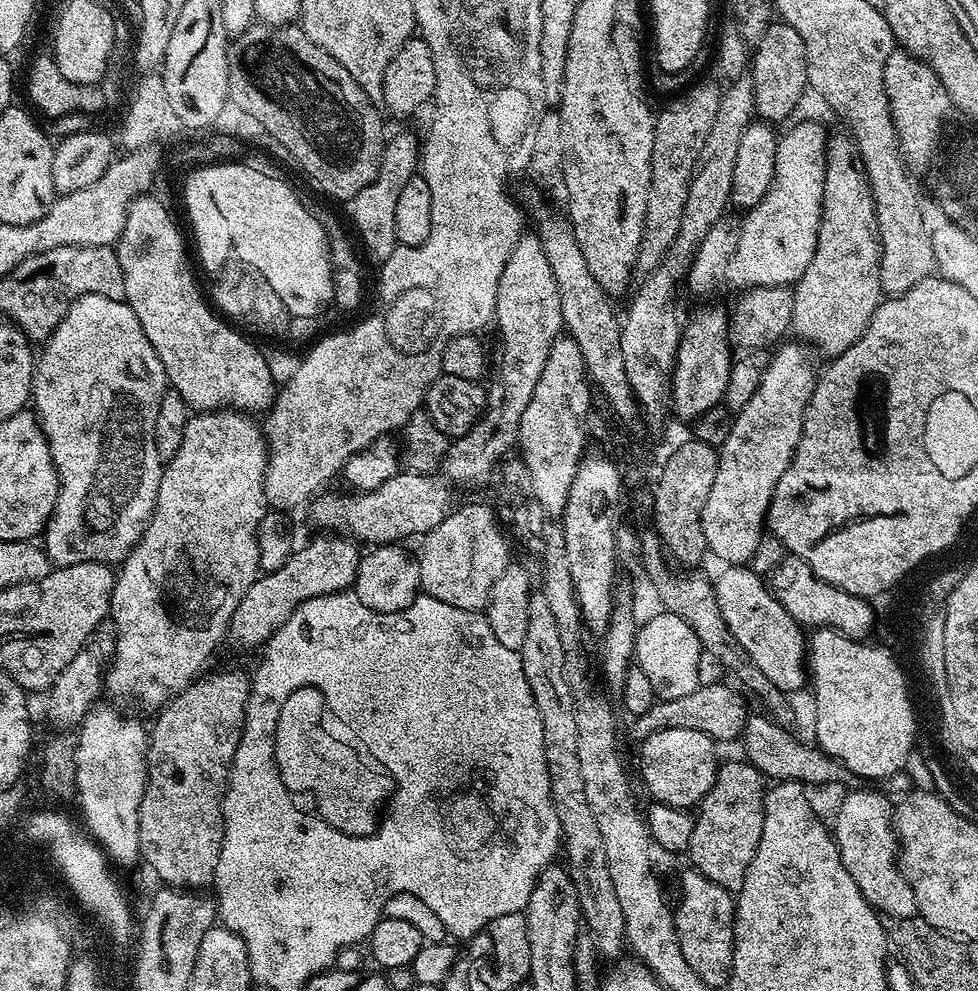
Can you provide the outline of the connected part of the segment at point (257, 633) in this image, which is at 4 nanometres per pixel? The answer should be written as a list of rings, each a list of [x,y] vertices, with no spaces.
[[[320,534],[304,549],[293,551],[292,555],[280,569],[257,575],[250,590],[238,602],[238,610],[234,610],[232,621],[228,624],[227,635],[232,636],[236,644],[244,648],[256,648],[267,644],[268,639],[294,614],[294,610],[302,602],[319,596],[329,596],[335,592],[347,592],[353,587],[348,580],[348,552],[336,552],[336,544],[340,544],[343,535]]]

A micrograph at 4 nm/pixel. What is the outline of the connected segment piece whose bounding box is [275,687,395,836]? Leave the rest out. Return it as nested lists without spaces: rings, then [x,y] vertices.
[[[302,687],[290,694],[289,700],[282,704],[282,711],[276,723],[276,767],[289,792],[298,796],[300,793],[310,794],[314,798],[317,808],[315,811],[321,820],[348,836],[368,836],[374,833],[379,825],[381,809],[395,791],[395,784],[387,772],[383,770],[372,772],[366,769],[359,756],[346,743],[326,730],[321,720],[327,708],[324,696],[316,688]]]

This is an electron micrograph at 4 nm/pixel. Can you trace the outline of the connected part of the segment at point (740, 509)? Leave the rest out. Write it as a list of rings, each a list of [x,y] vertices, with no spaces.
[[[771,360],[767,361],[760,385],[754,392],[754,398],[746,402],[741,412],[735,413],[732,429],[719,445],[720,465],[718,478],[710,486],[710,498],[700,515],[704,537],[708,543],[708,552],[724,560],[728,566],[744,566],[748,559],[760,548],[760,539],[766,536],[766,517],[768,507],[772,505],[772,495],[776,493],[778,482],[790,466],[796,454],[796,447],[802,438],[804,429],[804,410],[812,401],[812,391],[818,383],[818,376],[810,376],[812,360]]]

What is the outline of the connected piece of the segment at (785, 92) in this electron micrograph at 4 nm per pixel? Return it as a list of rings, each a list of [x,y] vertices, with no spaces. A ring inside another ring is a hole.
[[[769,23],[760,39],[755,41],[754,55],[750,60],[750,75],[756,103],[755,115],[764,122],[786,119],[799,106],[804,90],[809,87],[806,46],[803,44],[802,34],[798,34],[788,23],[777,23]]]

